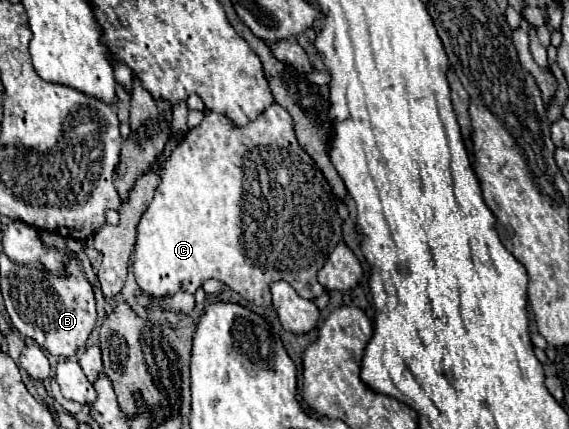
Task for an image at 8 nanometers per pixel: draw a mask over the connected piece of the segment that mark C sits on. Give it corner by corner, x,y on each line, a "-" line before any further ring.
274,102
263,115
259,115
259,119
247,123
245,127
233,127
229,123
225,123
225,117
221,113
213,113
207,111
205,119
201,125
189,129
185,133
185,137
181,139
181,143
177,145
177,149
173,151
173,155
169,157
169,161
165,163
165,169
161,169
161,181
155,189
153,201
147,205
147,209
143,211
139,223
137,223
137,241
135,241
135,261
131,265
131,271
135,275
137,285
141,287
141,291
149,297
165,297
165,295
173,295
179,289
187,291
187,293
195,293
205,281
209,279
219,279
223,281
231,291
239,293
243,299
247,299
249,303
255,305
271,305
271,293
269,293
269,283
273,281
287,281
293,285
293,289
303,297
303,299
317,299
319,295
325,293
325,287
319,285
317,281
317,271
325,265
329,253
337,247
337,243
343,239
341,235
341,221
337,217
337,201
333,201
333,193
331,187
327,183
327,179
323,175
319,175
319,169
315,167
313,159
299,147
295,133
293,133
293,119
291,115

